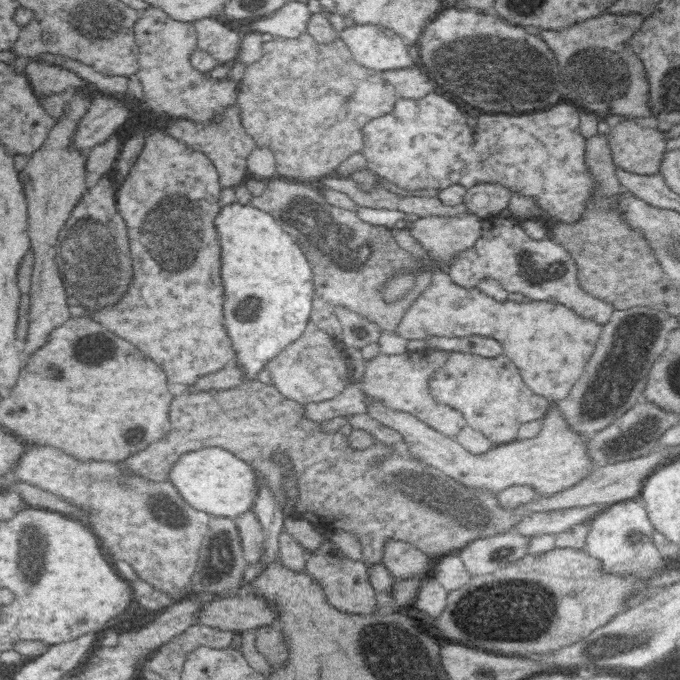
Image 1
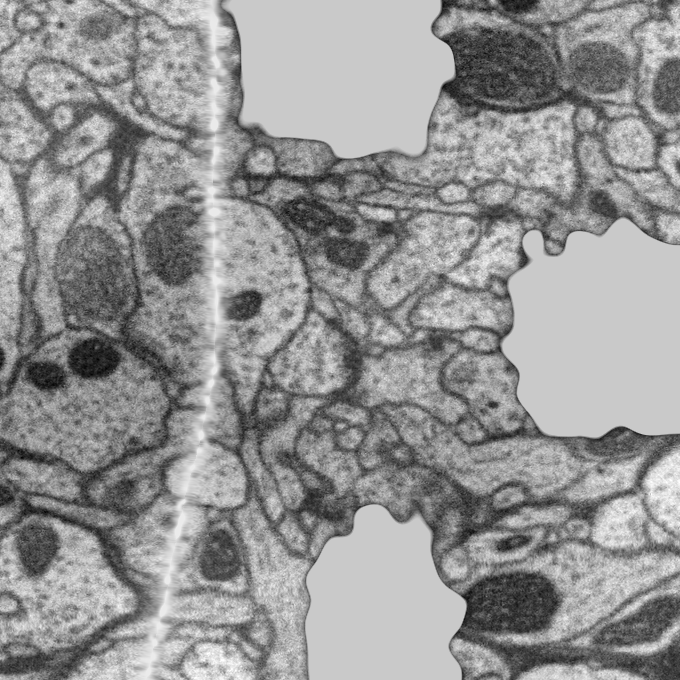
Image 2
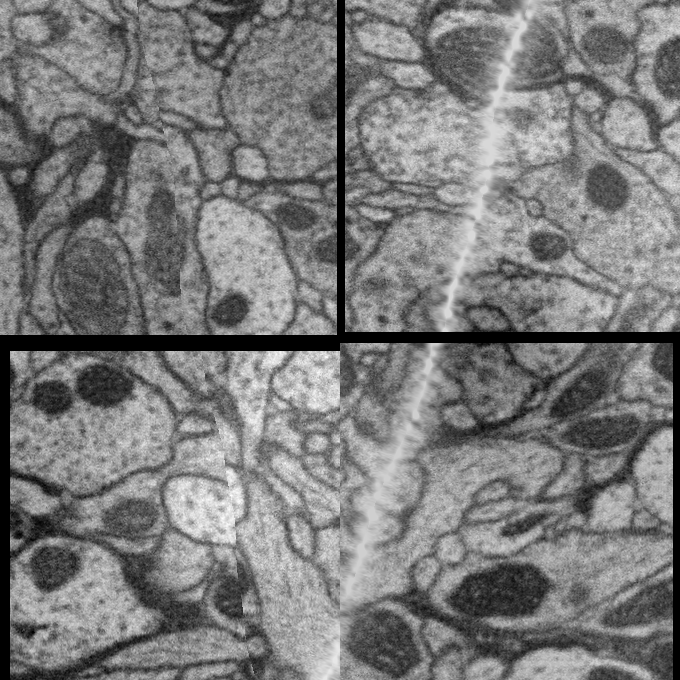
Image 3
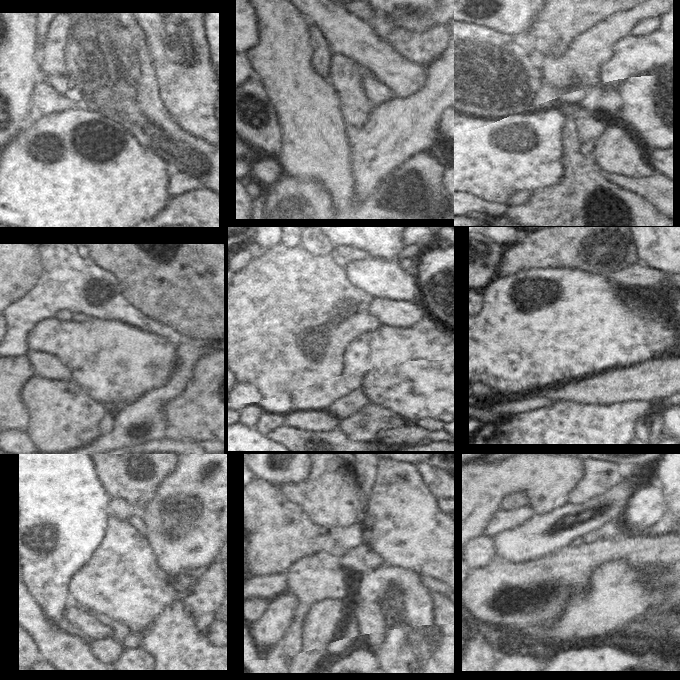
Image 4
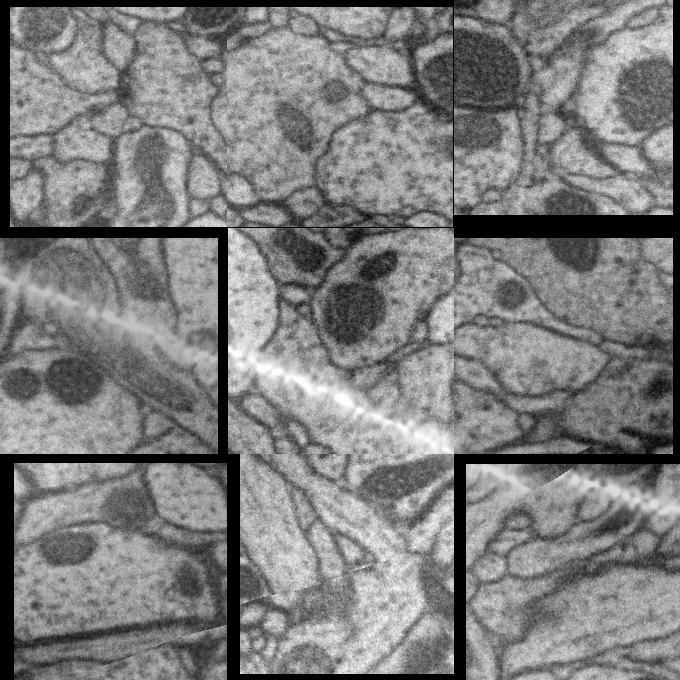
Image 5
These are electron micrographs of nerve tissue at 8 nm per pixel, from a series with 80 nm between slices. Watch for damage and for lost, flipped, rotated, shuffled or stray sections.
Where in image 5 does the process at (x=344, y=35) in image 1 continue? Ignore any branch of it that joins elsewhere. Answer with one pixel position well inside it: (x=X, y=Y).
(x=378, y=65)

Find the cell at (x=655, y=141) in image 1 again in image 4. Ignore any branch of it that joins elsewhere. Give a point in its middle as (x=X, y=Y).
(x=618, y=151)

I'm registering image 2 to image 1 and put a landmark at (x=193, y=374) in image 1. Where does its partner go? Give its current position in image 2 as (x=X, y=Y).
(x=195, y=381)

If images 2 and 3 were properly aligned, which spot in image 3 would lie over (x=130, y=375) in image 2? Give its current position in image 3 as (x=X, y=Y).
(x=140, y=398)

